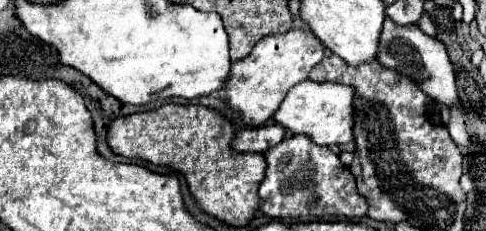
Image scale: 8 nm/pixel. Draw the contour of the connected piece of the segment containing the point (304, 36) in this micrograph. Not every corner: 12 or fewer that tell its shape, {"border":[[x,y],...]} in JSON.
{"border":[[307,30],[263,38],[231,62],[223,100],[265,124],[307,80],[323,44]]}

